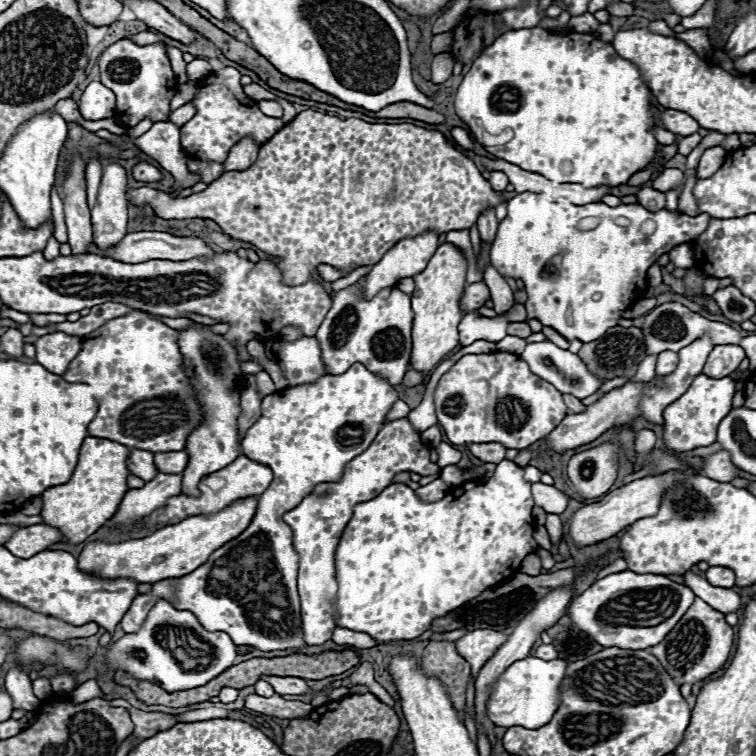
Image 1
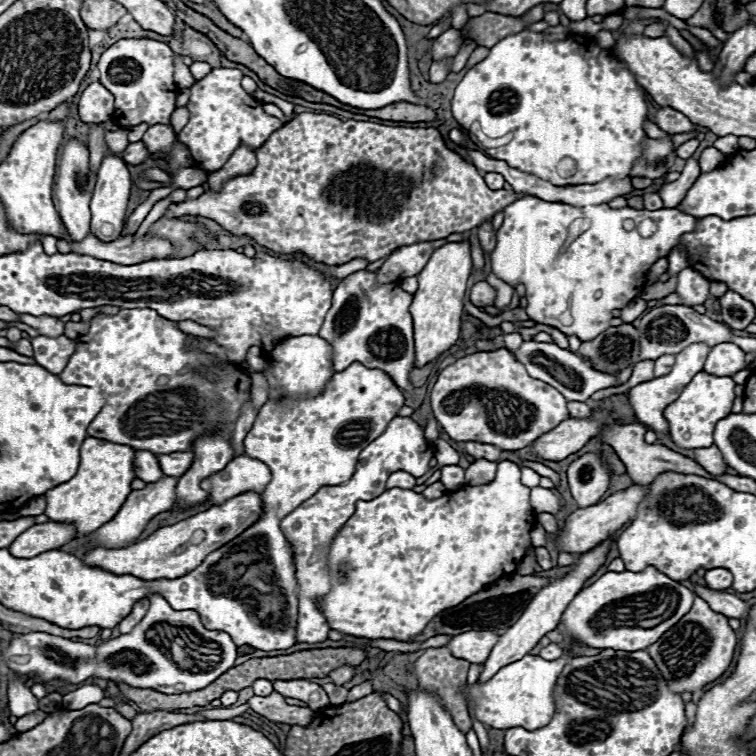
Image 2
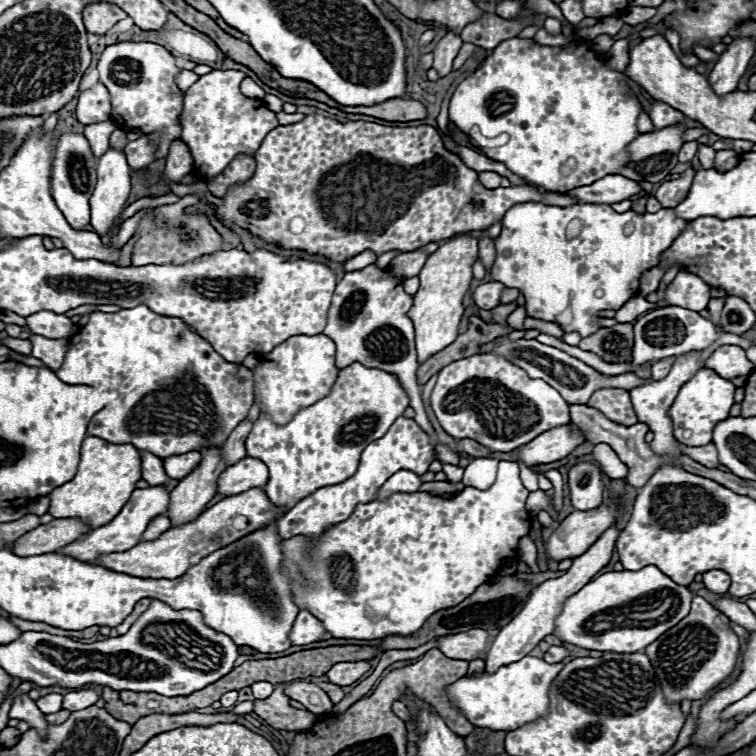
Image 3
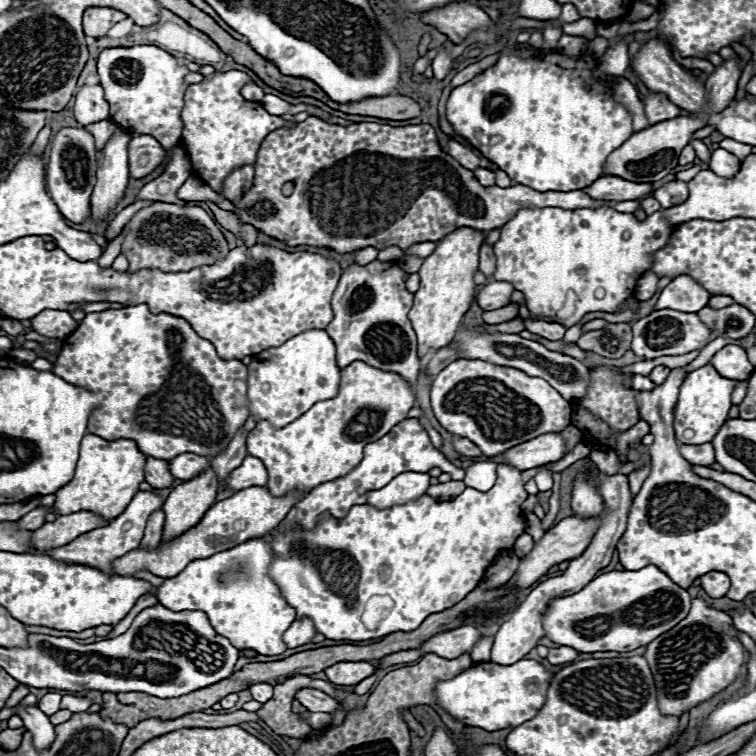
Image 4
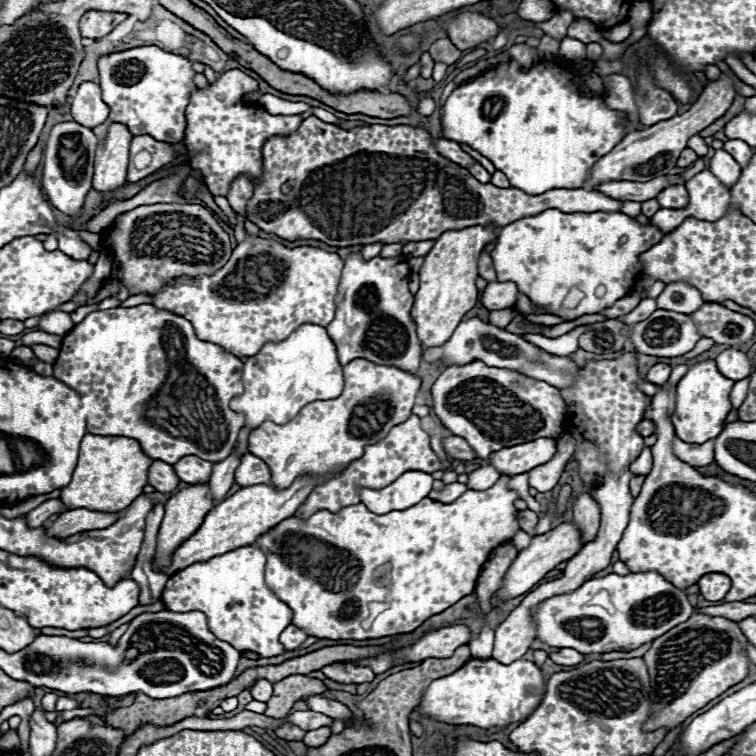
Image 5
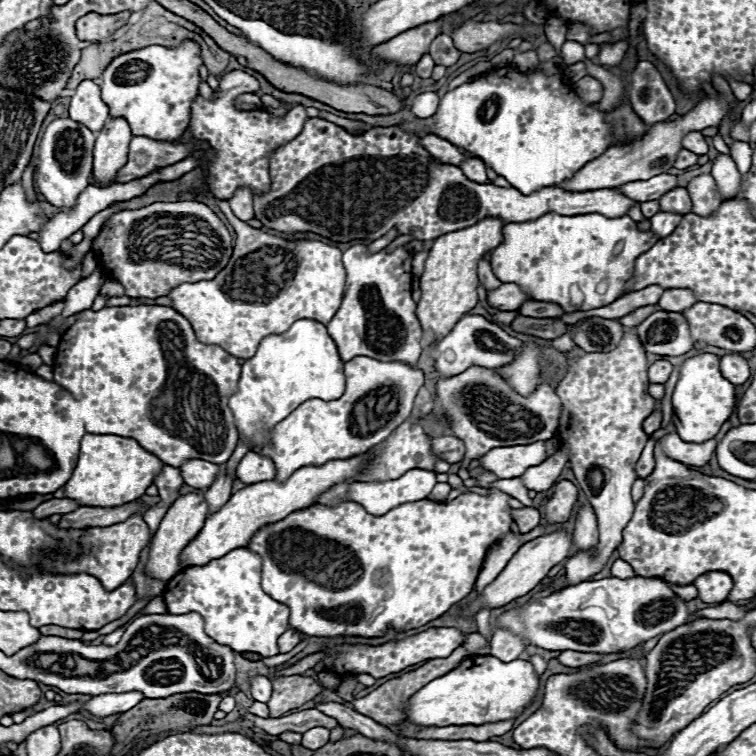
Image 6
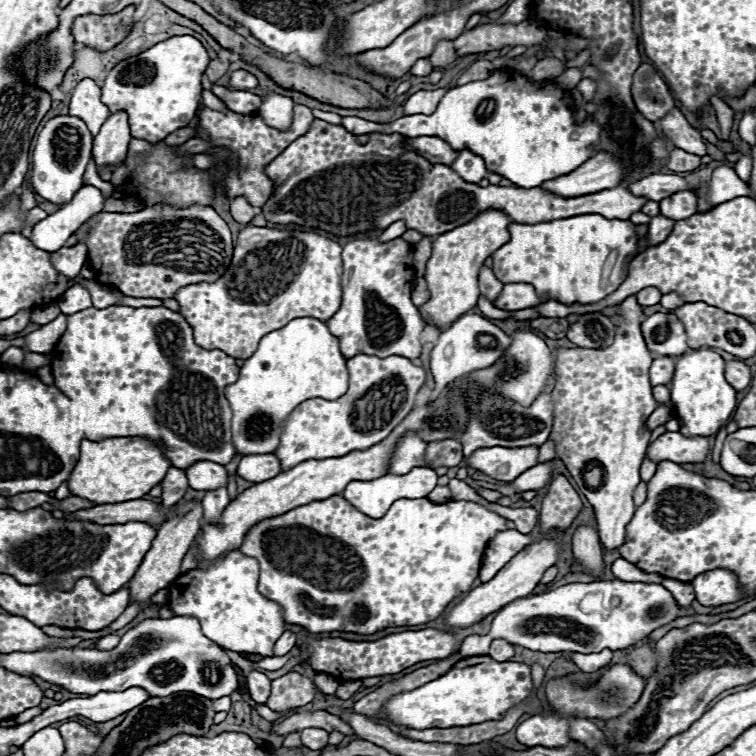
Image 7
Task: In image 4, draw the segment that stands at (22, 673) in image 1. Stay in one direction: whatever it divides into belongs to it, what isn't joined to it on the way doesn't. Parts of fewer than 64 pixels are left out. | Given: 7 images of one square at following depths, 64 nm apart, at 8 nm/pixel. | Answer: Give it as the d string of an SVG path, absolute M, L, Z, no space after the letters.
M36 706L32 708L20 708L18 716L24 720L24 726L28 728L28 732L32 732L32 742L36 750L48 750L48 746L52 746L56 732L54 732L54 724L50 722L50 718Z

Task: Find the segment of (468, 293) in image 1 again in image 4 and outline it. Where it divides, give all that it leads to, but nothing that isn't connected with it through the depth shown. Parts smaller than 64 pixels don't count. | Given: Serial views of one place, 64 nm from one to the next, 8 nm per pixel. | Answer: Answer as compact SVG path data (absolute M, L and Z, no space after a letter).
M492 280L488 282L476 296L480 308L484 310L498 310L510 304L510 296L514 292L514 286L510 282L500 282L500 280Z

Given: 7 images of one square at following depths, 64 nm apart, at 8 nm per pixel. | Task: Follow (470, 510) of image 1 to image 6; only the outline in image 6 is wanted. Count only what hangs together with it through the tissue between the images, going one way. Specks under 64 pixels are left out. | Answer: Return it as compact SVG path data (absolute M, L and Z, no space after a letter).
M490 490L490 496L478 496L474 492L470 494L462 494L452 502L432 502L432 500L420 500L420 502L406 502L400 504L396 508L392 508L388 514L384 516L372 516L368 514L360 504L354 502L338 502L336 506L324 506L324 504L312 504L308 508L300 508L292 514L288 514L286 518L282 518L280 522L272 522L262 526L252 540L248 542L248 550L252 550L254 554L260 554L264 558L262 562L262 590L276 598L278 602L284 602L290 608L290 626L308 634L308 636L338 636L338 634L346 634L346 636L382 636L388 628L394 628L398 632L402 630L412 630L418 626L424 626L436 618L440 618L452 604L456 604L458 600L462 600L464 596L468 596L474 588L476 576L480 572L480 566L484 562L486 550L496 542L496 538L502 538L506 532L510 532L510 524L512 518L508 514L508 494L500 492L500 490Z

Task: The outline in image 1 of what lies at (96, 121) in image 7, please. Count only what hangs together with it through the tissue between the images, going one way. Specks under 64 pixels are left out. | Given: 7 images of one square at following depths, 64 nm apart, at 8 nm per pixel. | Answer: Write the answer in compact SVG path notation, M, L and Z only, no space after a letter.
M94 80L84 90L78 108L80 108L80 114L82 114L84 120L112 118L114 116L114 108L116 108L116 96L104 84Z

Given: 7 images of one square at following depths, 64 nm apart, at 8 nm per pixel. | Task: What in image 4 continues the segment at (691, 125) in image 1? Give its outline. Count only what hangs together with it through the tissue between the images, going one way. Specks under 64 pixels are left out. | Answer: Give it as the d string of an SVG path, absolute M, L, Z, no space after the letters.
M650 92L644 96L644 112L646 112L646 118L648 118L648 124L658 124L658 122L664 122L664 120L670 120L670 118L676 118L680 116L680 108L676 104L672 104L664 94L660 92Z

